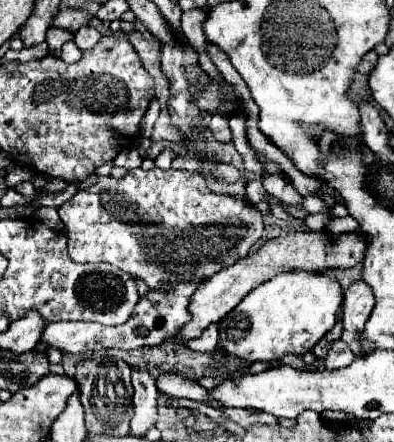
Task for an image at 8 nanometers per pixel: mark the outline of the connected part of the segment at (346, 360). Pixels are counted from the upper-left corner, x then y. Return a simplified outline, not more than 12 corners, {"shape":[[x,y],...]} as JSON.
{"shape":[[337,340],[325,368],[345,368],[355,360],[347,344]]}

